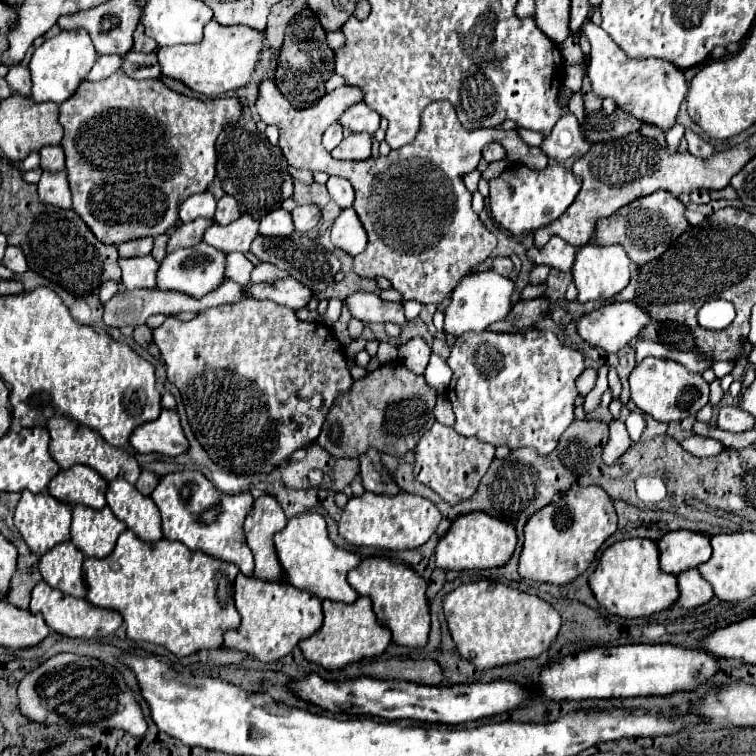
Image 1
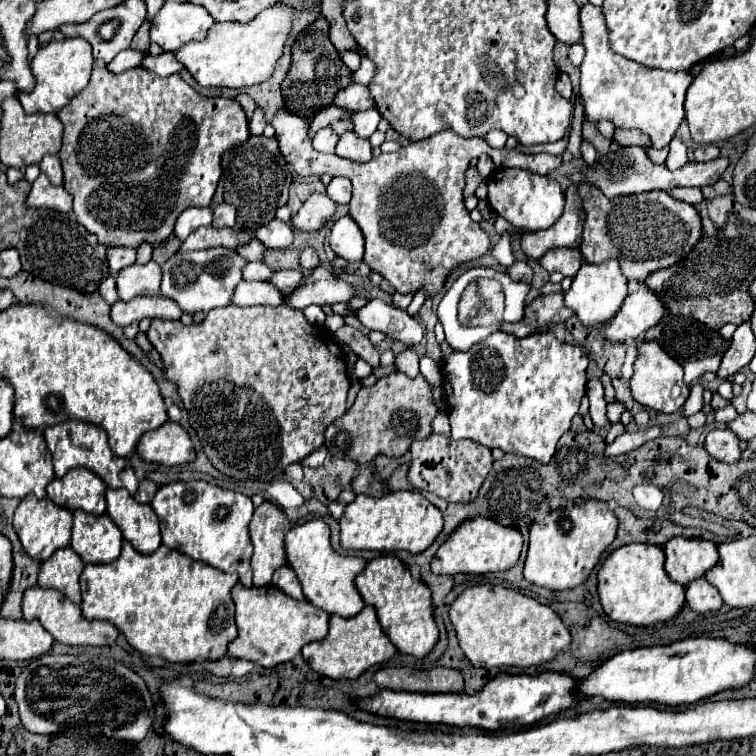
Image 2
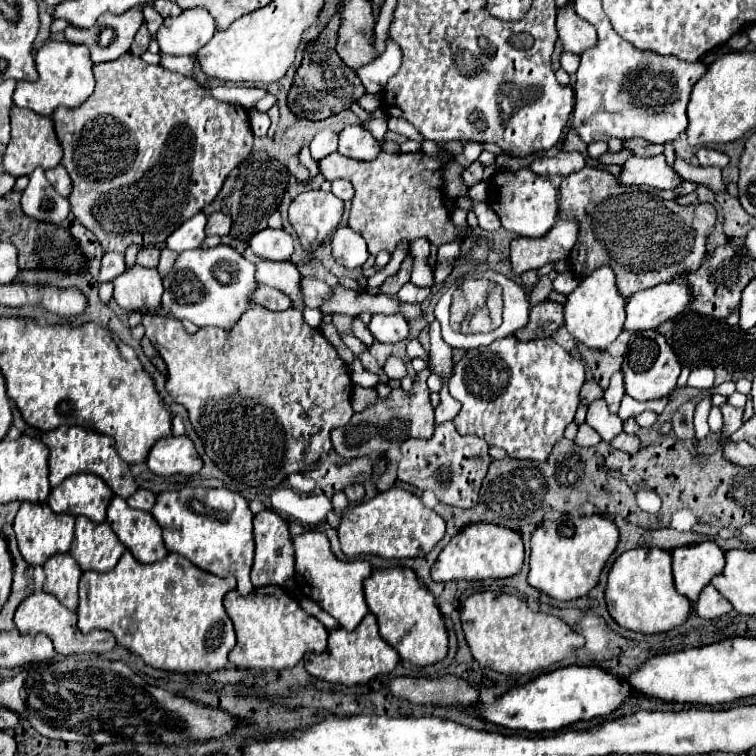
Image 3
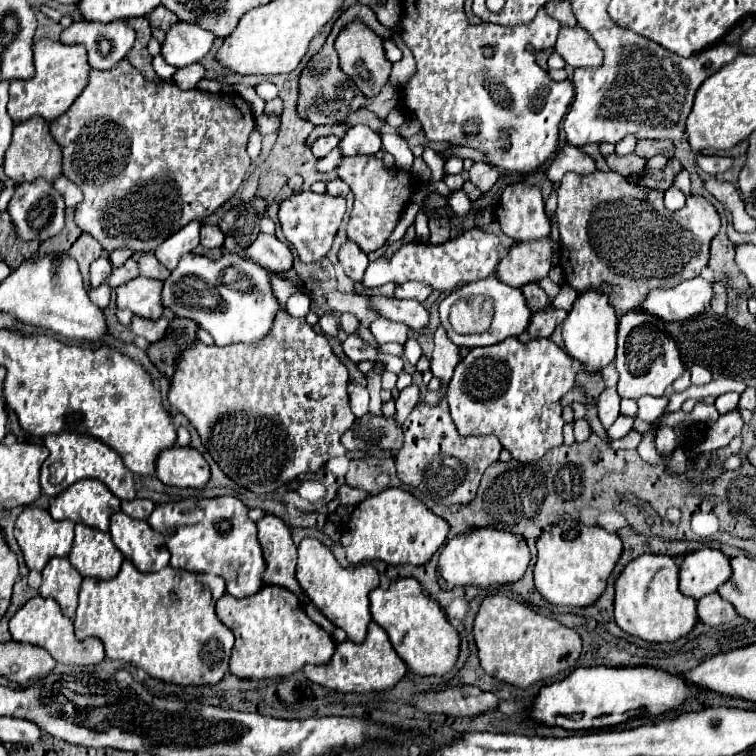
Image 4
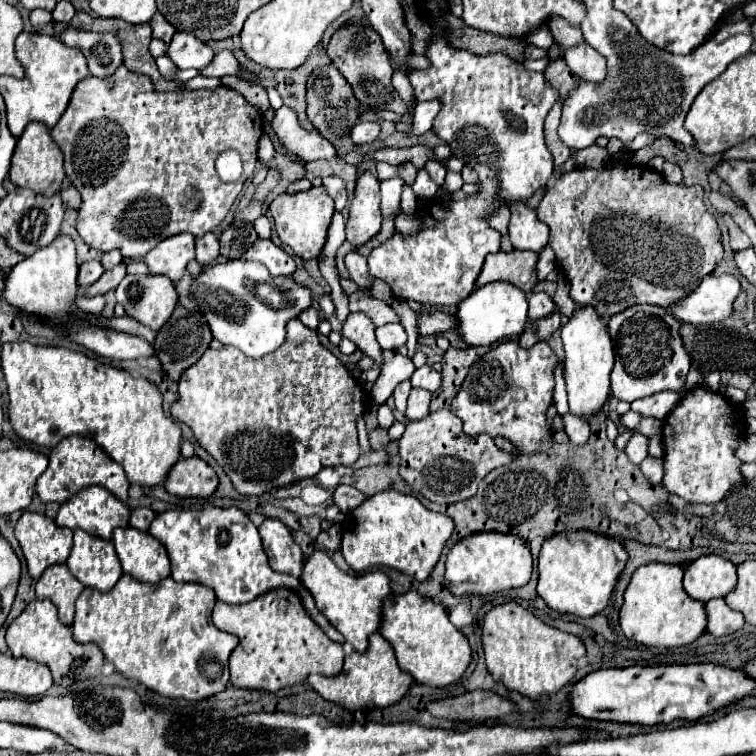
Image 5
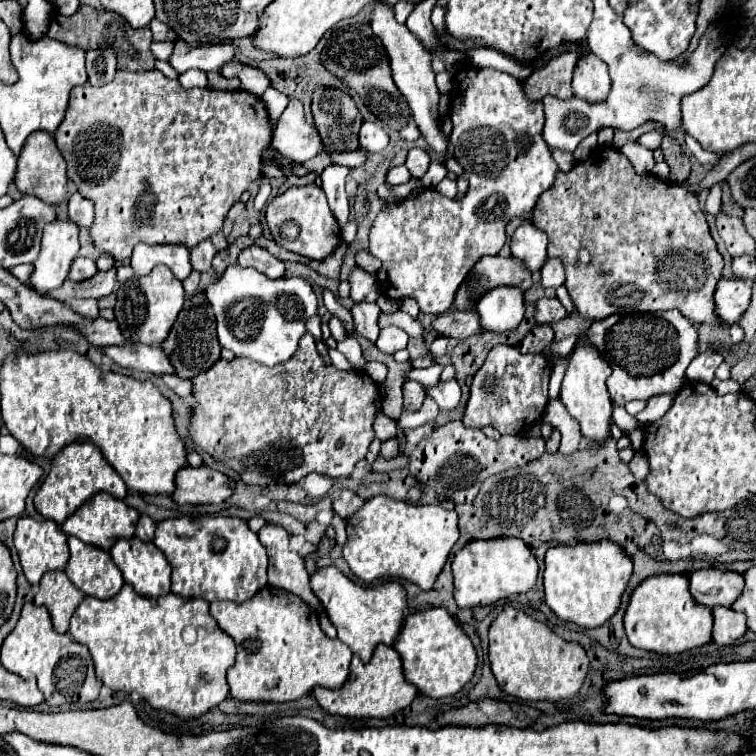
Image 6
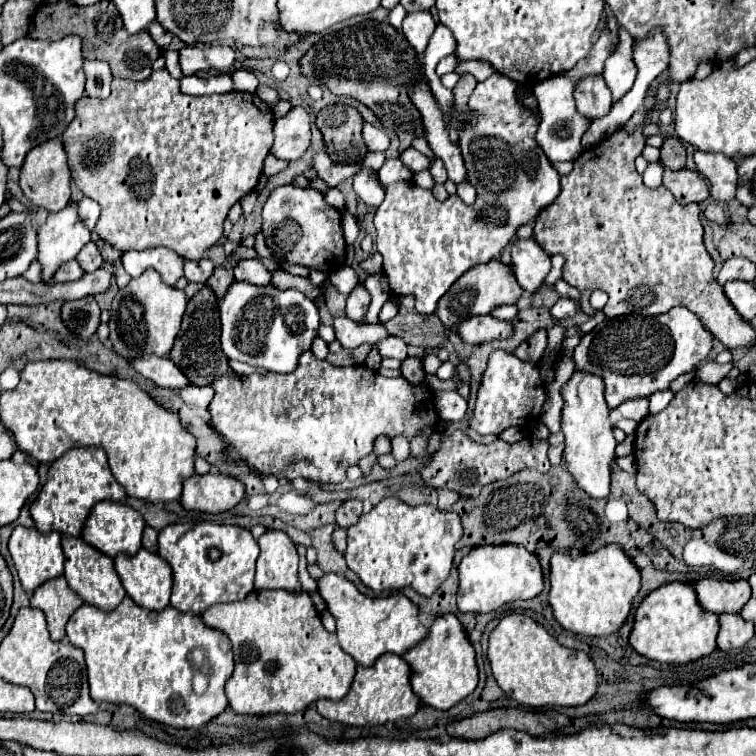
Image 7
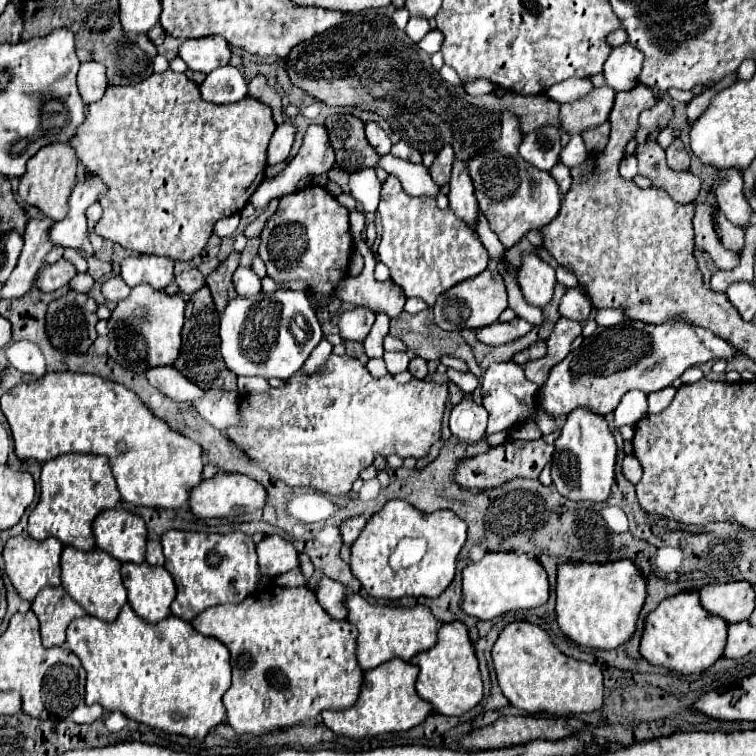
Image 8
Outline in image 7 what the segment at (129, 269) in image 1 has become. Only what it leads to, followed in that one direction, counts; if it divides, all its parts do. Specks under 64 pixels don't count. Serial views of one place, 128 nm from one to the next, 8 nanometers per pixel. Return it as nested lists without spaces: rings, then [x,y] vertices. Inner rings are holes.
[[[146,270],[142,276],[130,280],[130,284],[118,290],[110,310],[110,342],[114,352],[132,362],[140,356],[168,356],[172,344],[180,332],[180,322],[186,310],[186,294],[172,286],[166,286],[154,270]]]

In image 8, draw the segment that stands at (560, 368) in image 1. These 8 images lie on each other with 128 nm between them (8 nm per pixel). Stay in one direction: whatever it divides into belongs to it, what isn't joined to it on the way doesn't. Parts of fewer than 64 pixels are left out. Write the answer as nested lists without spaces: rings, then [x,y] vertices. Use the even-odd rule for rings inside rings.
[[[496,362],[490,364],[482,378],[482,406],[488,410],[488,428],[486,434],[508,430],[526,420],[526,416],[536,408],[538,386],[524,376],[524,368],[514,362]]]

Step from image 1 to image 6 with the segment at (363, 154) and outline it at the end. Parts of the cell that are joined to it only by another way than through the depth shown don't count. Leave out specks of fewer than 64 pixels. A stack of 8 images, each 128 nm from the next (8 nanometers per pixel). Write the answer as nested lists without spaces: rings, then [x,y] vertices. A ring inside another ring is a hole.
[[[364,122],[360,128],[360,148],[368,150],[368,152],[384,152],[388,144],[388,134],[372,124],[372,122]]]

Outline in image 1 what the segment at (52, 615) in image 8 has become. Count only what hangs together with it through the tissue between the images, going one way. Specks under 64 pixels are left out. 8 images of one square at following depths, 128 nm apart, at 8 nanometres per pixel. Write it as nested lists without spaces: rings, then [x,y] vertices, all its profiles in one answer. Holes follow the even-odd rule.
[[[64,542],[48,550],[40,558],[38,568],[42,580],[48,586],[64,594],[70,594],[74,598],[84,598],[86,588],[82,582],[82,562],[84,562],[84,554],[72,542]]]

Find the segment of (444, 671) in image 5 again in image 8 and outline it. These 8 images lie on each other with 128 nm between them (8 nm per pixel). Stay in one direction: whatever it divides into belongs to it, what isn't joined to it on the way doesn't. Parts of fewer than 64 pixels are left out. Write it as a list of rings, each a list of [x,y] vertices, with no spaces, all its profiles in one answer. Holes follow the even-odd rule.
[[[458,620],[442,624],[438,630],[438,644],[426,652],[416,654],[410,662],[420,668],[416,692],[426,702],[430,702],[438,714],[462,716],[472,710],[484,696],[484,684],[478,670],[474,646],[470,642],[466,626]]]

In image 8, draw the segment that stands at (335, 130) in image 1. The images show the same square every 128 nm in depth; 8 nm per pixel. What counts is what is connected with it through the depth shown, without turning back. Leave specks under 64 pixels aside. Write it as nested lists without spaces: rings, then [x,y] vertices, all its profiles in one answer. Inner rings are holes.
[[[280,124],[268,144],[268,164],[284,162],[290,154],[292,142],[294,142],[294,126],[292,124]],[[386,154],[380,158],[378,166],[382,166],[388,174],[394,174],[410,196],[436,198],[440,194],[440,186],[432,180],[432,176],[424,164],[412,164],[412,162],[400,160],[392,154]]]

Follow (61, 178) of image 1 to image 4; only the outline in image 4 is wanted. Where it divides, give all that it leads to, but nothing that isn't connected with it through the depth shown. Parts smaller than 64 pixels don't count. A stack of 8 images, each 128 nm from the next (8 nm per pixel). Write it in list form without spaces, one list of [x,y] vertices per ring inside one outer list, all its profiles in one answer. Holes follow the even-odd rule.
[[[44,180],[18,184],[6,210],[10,214],[10,220],[12,220],[14,228],[16,228],[16,234],[24,242],[32,242],[32,240],[44,242],[48,238],[60,234],[62,228],[64,228],[64,210],[66,210],[64,198],[52,188],[52,184],[48,184]]]

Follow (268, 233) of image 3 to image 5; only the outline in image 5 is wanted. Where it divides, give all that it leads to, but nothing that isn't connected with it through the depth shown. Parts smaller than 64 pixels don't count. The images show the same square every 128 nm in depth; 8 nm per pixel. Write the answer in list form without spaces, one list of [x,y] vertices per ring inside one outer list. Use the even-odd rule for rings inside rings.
[[[256,240],[244,254],[246,260],[262,262],[272,276],[290,276],[296,270],[296,264],[290,254],[278,248],[272,240]]]

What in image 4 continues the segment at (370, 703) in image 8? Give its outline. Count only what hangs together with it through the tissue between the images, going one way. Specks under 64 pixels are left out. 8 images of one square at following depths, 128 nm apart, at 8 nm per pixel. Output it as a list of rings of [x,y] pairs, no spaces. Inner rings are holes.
[[[370,622],[366,640],[362,644],[354,644],[350,640],[336,644],[336,652],[328,664],[324,664],[324,666],[310,666],[308,664],[304,668],[304,674],[310,682],[314,682],[318,686],[326,686],[336,692],[368,694],[368,692],[382,692],[382,690],[394,688],[404,678],[406,670],[408,670],[408,666],[392,648],[386,632],[376,622]]]

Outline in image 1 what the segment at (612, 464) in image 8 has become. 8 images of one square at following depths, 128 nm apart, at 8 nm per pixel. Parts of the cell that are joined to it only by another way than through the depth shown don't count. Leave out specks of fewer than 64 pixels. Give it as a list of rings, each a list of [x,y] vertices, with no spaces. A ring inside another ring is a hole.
[[[586,244],[578,248],[576,252],[576,262],[574,262],[574,284],[578,288],[578,302],[592,302],[592,300],[610,300],[616,294],[620,294],[628,282],[630,282],[630,260],[622,246],[596,246],[596,244]]]

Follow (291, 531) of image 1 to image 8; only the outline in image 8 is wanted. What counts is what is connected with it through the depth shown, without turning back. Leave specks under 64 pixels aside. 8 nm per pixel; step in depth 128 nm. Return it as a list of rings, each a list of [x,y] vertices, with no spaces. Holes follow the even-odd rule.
[[[348,592],[348,620],[358,628],[358,644],[356,654],[360,668],[364,672],[378,668],[380,664],[400,658],[408,662],[418,652],[430,650],[438,642],[438,620],[432,616],[428,606],[414,608],[396,608],[396,606],[374,606],[366,602],[362,596]]]

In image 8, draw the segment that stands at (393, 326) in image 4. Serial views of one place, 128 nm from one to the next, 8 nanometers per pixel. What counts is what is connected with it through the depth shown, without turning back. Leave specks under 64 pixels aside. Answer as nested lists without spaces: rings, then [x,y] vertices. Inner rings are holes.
[[[384,352],[382,358],[384,358],[384,362],[386,362],[388,374],[392,374],[392,376],[408,370],[408,360],[410,360],[410,358],[408,358],[408,354],[404,354],[404,352]]]

